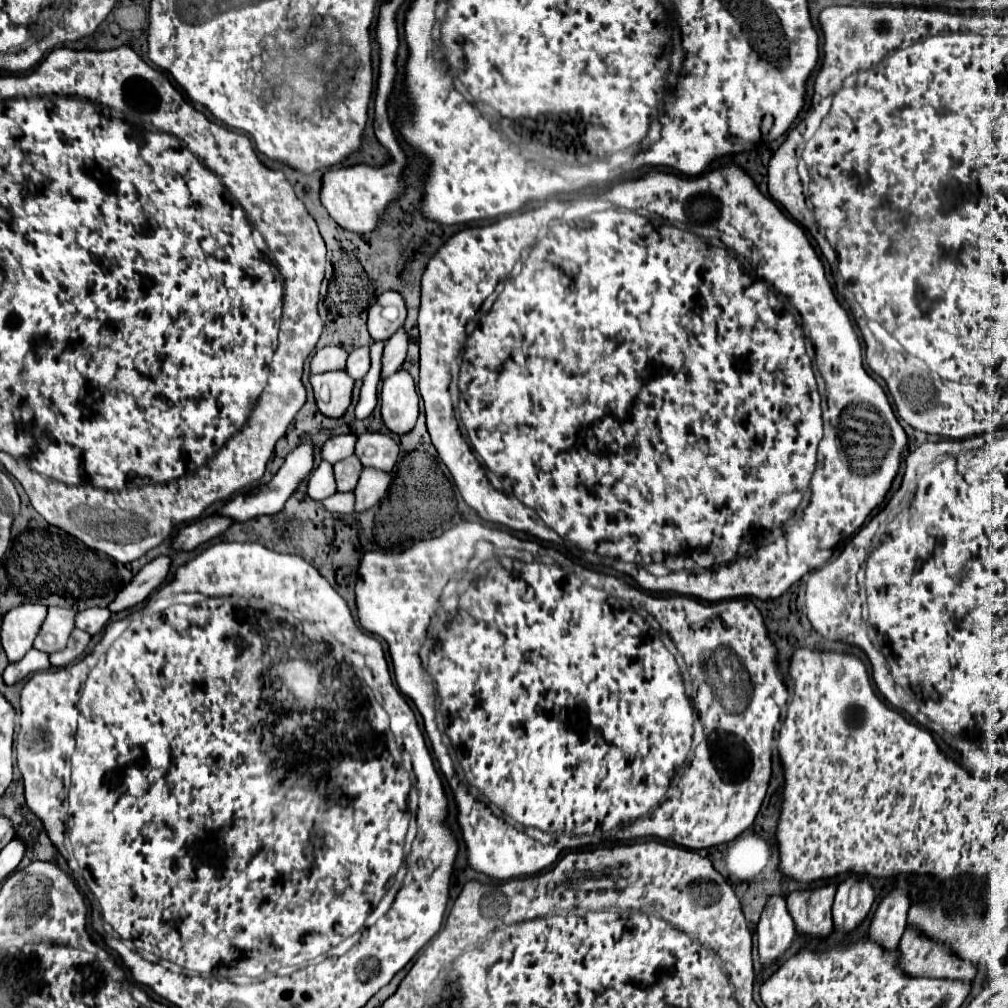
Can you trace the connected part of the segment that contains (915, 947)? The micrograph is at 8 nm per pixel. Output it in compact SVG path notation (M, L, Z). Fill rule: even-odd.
M911 928L905 930L901 944L901 970L907 976L929 976L929 978L947 978L969 982L975 976L975 966L953 956L945 946L917 936Z

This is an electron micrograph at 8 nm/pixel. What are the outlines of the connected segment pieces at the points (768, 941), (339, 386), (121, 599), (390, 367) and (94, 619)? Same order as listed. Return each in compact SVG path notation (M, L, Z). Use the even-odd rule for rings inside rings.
M769 898L761 922L757 928L759 936L759 958L763 966L773 966L789 948L795 938L795 924L787 912L785 898Z
M339 370L339 372L315 374L309 376L309 382L313 386L319 412L329 418L341 418L351 404L351 390L353 390L353 380L347 376L347 372Z
M159 556L149 564L145 564L107 608L115 614L143 602L165 580L169 566L171 566L171 558L167 556Z
M401 328L385 344L383 358L381 358L381 376L383 376L383 380L389 378L393 372L397 372L401 368L401 364L405 360L405 352L407 352L407 334Z
M87 608L75 616L75 628L85 630L87 634L93 636L103 630L109 618L111 618L111 612L107 608Z

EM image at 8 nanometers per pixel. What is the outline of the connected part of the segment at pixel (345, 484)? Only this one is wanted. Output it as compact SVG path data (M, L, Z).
M349 456L347 460L341 460L337 466L333 466L337 490L339 492L355 490L355 484L359 480L361 470L363 470L363 466L361 466L361 462L357 462L357 456Z

